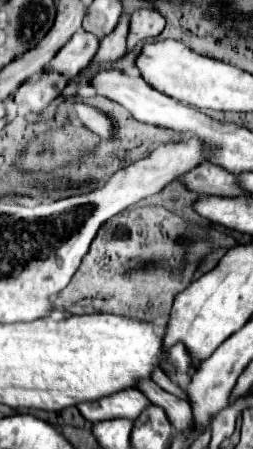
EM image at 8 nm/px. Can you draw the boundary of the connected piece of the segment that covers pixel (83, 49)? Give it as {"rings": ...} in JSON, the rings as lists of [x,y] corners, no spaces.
{"rings":[[[77,31],[61,47],[61,51],[49,61],[45,71],[53,71],[53,73],[59,73],[59,75],[65,75],[67,79],[71,79],[83,67],[87,67],[93,53],[97,51],[97,47],[99,47],[99,41],[95,41],[95,37],[91,37],[85,31]]]}

